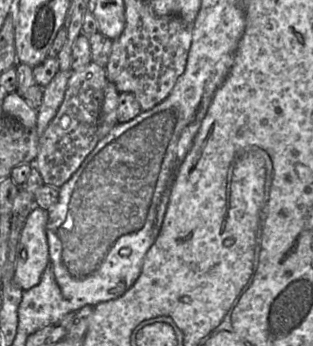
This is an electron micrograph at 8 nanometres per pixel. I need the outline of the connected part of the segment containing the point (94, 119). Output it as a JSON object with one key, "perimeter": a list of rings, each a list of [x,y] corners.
{"perimeter":[[[91,62],[69,78],[62,104],[38,142],[38,154],[32,168],[40,172],[44,184],[60,188],[79,169],[100,141],[98,129],[107,85],[106,68]]]}

